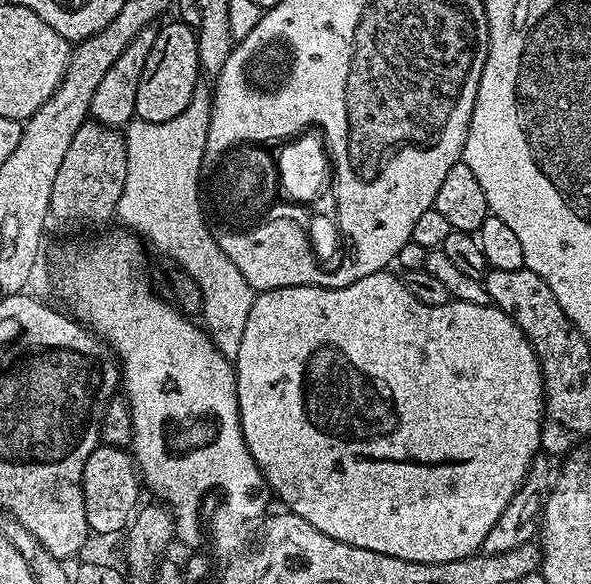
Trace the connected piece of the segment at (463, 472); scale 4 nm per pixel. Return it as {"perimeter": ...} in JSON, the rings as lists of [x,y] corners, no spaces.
{"perimeter":[[[386,269],[386,270],[383,270],[383,271],[376,271],[376,272],[375,272],[375,273],[371,273],[371,277],[363,277],[363,278],[362,278],[362,279],[360,279],[360,280],[359,280],[359,281],[355,281],[355,282],[354,282],[354,283],[352,283],[352,284],[351,284],[351,285],[347,285],[347,286],[346,286],[346,287],[280,287],[280,288],[279,288],[279,289],[271,289],[271,290],[270,290],[270,291],[262,291],[262,292],[260,292],[260,294],[258,294],[258,295],[257,295],[257,296],[256,296],[256,298],[254,298],[254,300],[253,300],[253,304],[252,304],[252,305],[251,305],[251,313],[247,313],[247,325],[246,325],[246,327],[245,327],[245,328],[243,328],[243,341],[239,341],[239,353],[238,353],[238,354],[237,354],[237,355],[236,355],[236,356],[235,356],[235,374],[236,374],[236,376],[237,376],[237,408],[238,408],[238,409],[239,409],[239,413],[240,413],[240,414],[241,414],[241,432],[242,432],[242,433],[243,433],[243,437],[244,437],[244,438],[245,438],[245,444],[246,444],[246,445],[247,445],[247,449],[248,449],[248,450],[249,450],[249,451],[250,451],[250,453],[251,453],[251,454],[252,454],[252,455],[253,455],[253,460],[254,460],[254,461],[255,461],[255,462],[257,462],[257,464],[258,464],[258,465],[259,465],[259,469],[260,469],[260,470],[261,470],[261,472],[263,472],[263,474],[265,474],[265,481],[266,481],[266,484],[267,484],[267,487],[268,487],[268,490],[269,490],[269,491],[270,491],[270,492],[272,492],[272,494],[273,494],[273,495],[274,495],[274,496],[276,496],[276,498],[277,498],[277,495],[278,495],[278,497],[279,497],[279,498],[281,498],[281,499],[282,499],[282,501],[283,501],[283,502],[285,502],[285,504],[284,504],[284,506],[285,506],[285,507],[286,507],[286,508],[288,508],[288,510],[290,510],[290,511],[292,511],[292,512],[293,512],[293,514],[295,514],[295,515],[298,515],[298,516],[299,516],[299,517],[303,517],[303,521],[307,521],[307,522],[308,522],[308,523],[310,523],[310,524],[311,524],[311,525],[315,525],[315,529],[319,529],[319,533],[327,533],[327,537],[335,537],[335,541],[347,541],[347,545],[359,545],[359,549],[371,549],[371,550],[372,550],[372,551],[373,551],[373,552],[374,552],[374,553],[387,553],[387,557],[403,557],[403,561],[419,561],[419,562],[420,562],[420,563],[442,563],[442,562],[443,562],[443,561],[459,561],[459,560],[460,560],[460,559],[462,559],[462,558],[463,558],[463,557],[467,557],[467,556],[468,556],[468,555],[475,555],[475,554],[478,554],[478,552],[480,552],[480,551],[481,551],[481,546],[482,546],[482,545],[483,545],[483,537],[487,537],[487,533],[491,533],[491,525],[495,525],[495,521],[499,521],[499,513],[503,513],[503,509],[507,509],[507,501],[511,501],[511,497],[515,497],[515,493],[516,493],[516,492],[517,492],[517,491],[518,491],[518,489],[520,489],[520,487],[521,487],[521,482],[523,482],[523,480],[525,480],[525,474],[527,474],[527,473],[528,473],[528,472],[529,472],[529,467],[530,467],[530,465],[531,465],[531,464],[533,464],[533,459],[534,459],[534,458],[535,458],[535,456],[537,456],[537,455],[538,455],[538,454],[539,454],[539,452],[540,452],[540,451],[541,451],[541,420],[542,420],[542,418],[543,418],[543,416],[544,416],[544,413],[545,413],[545,382],[543,382],[543,381],[542,381],[542,379],[541,379],[541,366],[540,366],[540,365],[539,365],[539,361],[538,361],[538,360],[537,360],[537,354],[536,354],[536,353],[534,353],[534,351],[533,351],[533,346],[531,346],[531,344],[529,344],[529,339],[528,339],[528,338],[527,338],[527,337],[526,337],[526,335],[524,335],[524,334],[523,334],[523,333],[522,333],[522,331],[521,331],[521,330],[520,330],[520,329],[519,329],[519,325],[518,325],[518,324],[517,324],[517,323],[516,323],[516,321],[515,321],[515,320],[514,320],[514,319],[513,319],[513,318],[512,318],[512,317],[511,317],[511,316],[509,316],[509,315],[508,315],[508,313],[507,313],[507,312],[506,312],[506,311],[501,311],[501,310],[499,310],[499,308],[497,308],[497,307],[494,307],[494,306],[492,306],[492,305],[471,305],[471,304],[470,304],[470,303],[459,303],[459,302],[456,302],[456,301],[450,301],[450,302],[447,302],[447,303],[444,303],[444,304],[443,304],[443,305],[435,305],[435,306],[434,306],[434,307],[432,307],[432,306],[431,306],[431,305],[423,305],[423,301],[415,301],[415,297],[411,297],[411,293],[407,293],[407,285],[403,285],[403,281],[402,281],[402,280],[401,280],[401,279],[400,279],[400,278],[399,278],[399,277],[398,277],[398,276],[397,276],[397,275],[396,275],[396,274],[394,274],[394,275],[392,275],[392,273],[391,273],[391,272],[392,272],[392,270],[389,270],[389,269]]]}

